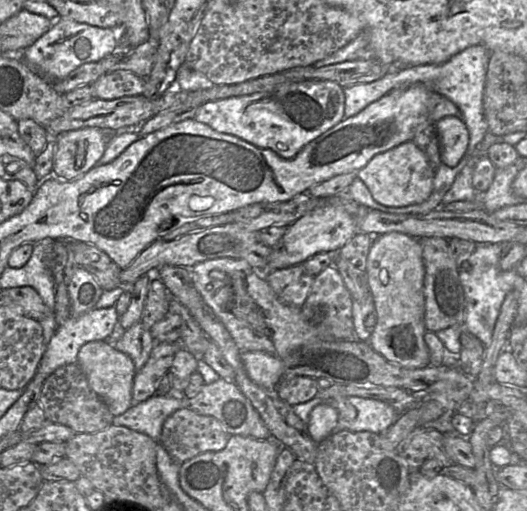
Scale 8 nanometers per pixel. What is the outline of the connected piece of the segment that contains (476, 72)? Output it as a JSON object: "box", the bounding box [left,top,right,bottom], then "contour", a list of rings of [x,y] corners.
{"box":[394,44,488,161],"contour":[[[479,44],[464,49],[440,64],[407,66],[394,72],[396,83],[400,83],[400,86],[424,84],[457,106],[469,133],[469,145],[466,152],[469,155],[469,161],[476,156],[476,147],[488,132],[488,125],[483,114],[483,91],[488,57],[487,48]]]}

